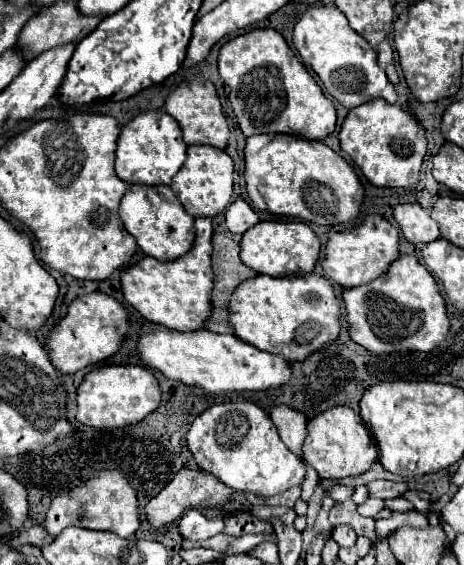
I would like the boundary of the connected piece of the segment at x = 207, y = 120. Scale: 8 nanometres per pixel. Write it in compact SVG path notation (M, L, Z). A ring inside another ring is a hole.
M195 79L189 83L179 85L165 101L165 111L177 119L177 123L183 129L183 141L187 145L213 145L219 149L225 149L229 139L229 125L221 111L221 101L215 85L211 81Z

